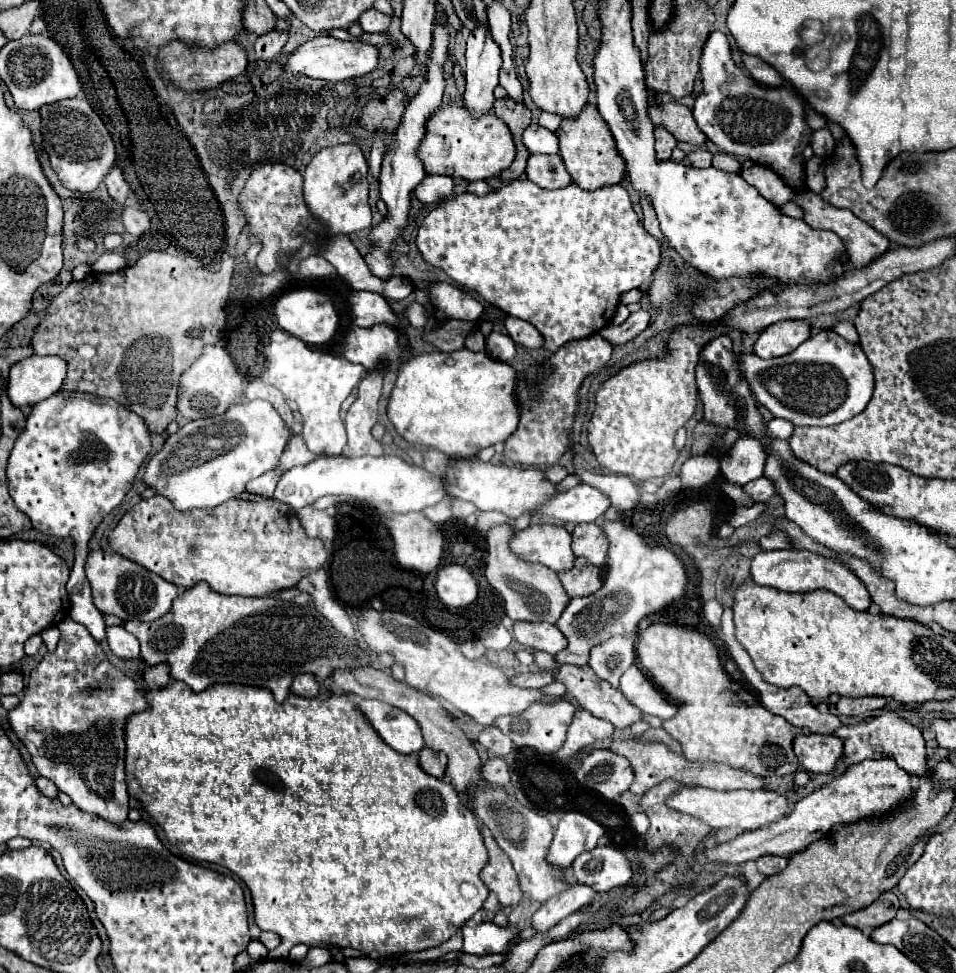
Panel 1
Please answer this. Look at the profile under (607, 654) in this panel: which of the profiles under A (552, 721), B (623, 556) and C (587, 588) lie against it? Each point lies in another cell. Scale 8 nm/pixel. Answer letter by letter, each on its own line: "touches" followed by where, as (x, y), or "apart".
A: apart
B: touches (606, 640)
C: apart

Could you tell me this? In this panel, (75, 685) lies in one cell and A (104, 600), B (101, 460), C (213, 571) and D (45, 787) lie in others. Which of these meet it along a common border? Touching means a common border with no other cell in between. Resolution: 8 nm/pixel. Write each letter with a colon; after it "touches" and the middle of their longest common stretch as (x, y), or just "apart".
A: apart
B: touches (85, 627)
C: apart
D: touches (50, 780)

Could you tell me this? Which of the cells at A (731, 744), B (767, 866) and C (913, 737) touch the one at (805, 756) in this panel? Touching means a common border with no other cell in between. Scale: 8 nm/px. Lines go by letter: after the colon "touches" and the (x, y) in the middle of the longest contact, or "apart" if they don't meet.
A: touches (794, 751)
B: apart
C: touches (843, 744)

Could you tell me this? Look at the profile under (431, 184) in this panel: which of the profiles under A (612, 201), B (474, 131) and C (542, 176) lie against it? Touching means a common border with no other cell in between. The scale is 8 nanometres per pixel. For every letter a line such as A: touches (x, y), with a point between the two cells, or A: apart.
A: touches (444, 199)
B: touches (441, 174)
C: apart

